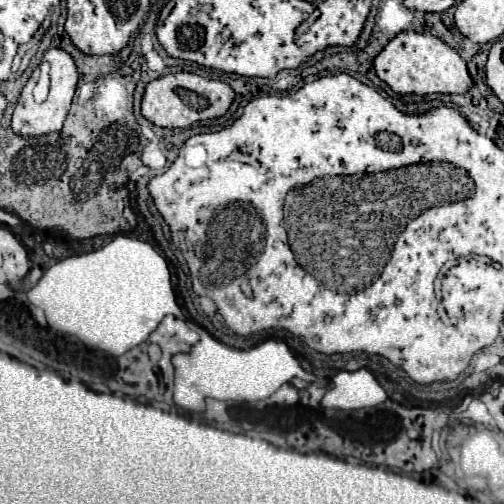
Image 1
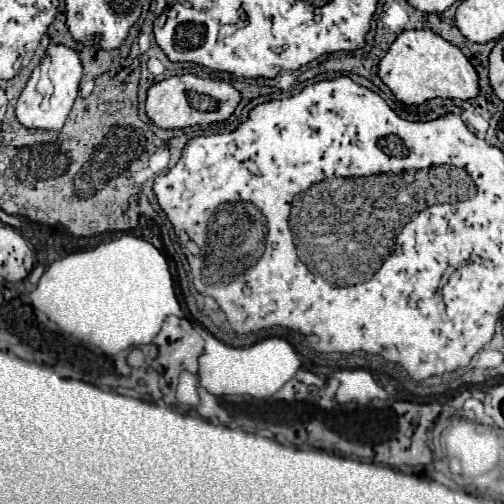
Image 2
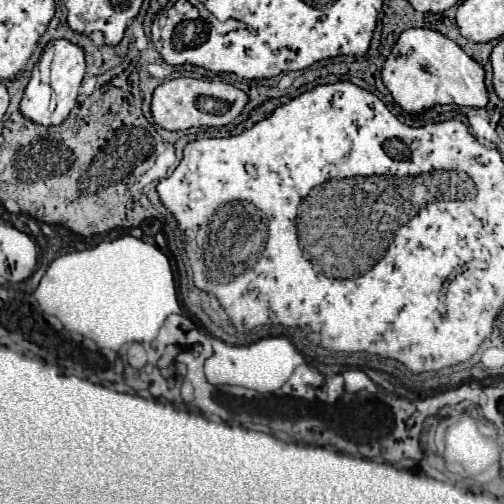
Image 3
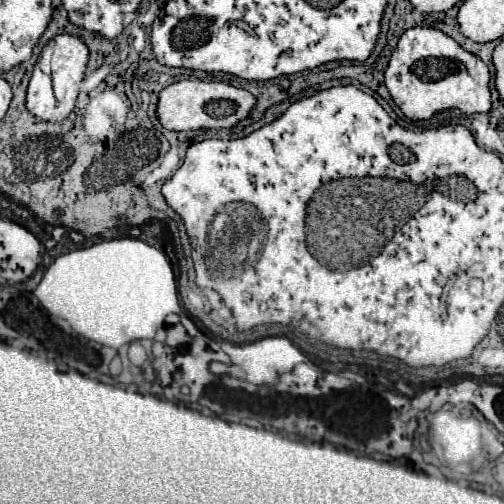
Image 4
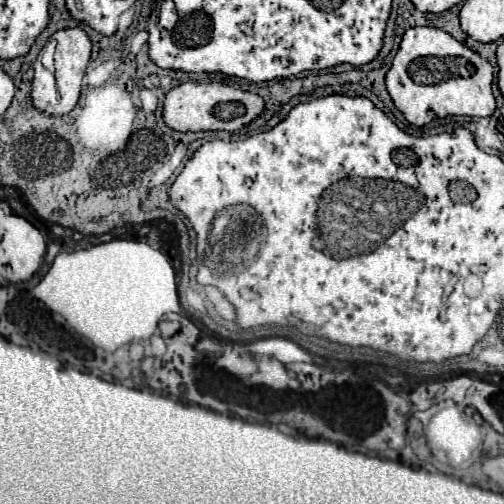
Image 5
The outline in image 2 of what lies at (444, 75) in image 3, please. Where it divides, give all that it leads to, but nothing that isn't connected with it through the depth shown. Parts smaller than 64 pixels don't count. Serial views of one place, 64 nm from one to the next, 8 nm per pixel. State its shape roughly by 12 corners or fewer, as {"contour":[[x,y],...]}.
{"contour":[[430,30],[398,34],[378,64],[404,104],[478,96],[460,48]]}

